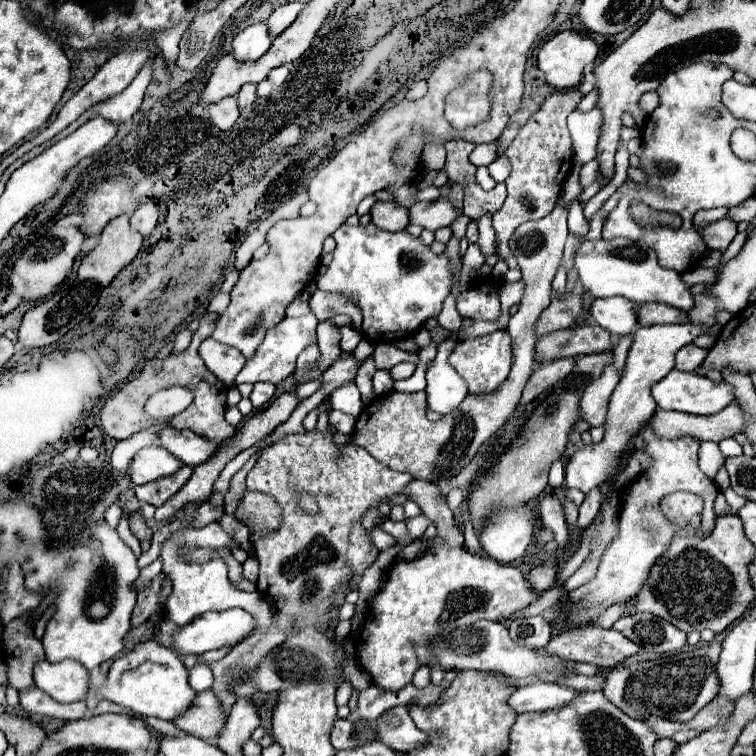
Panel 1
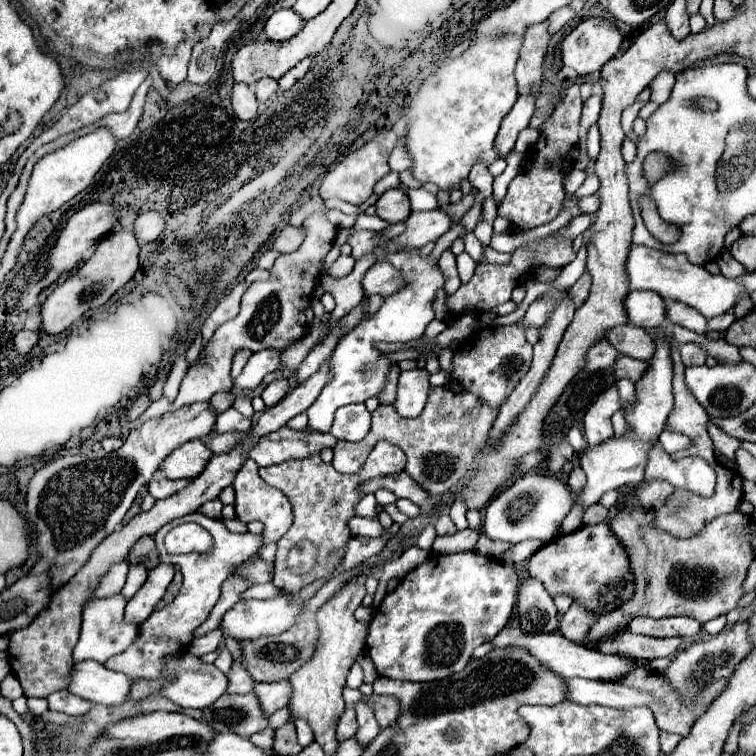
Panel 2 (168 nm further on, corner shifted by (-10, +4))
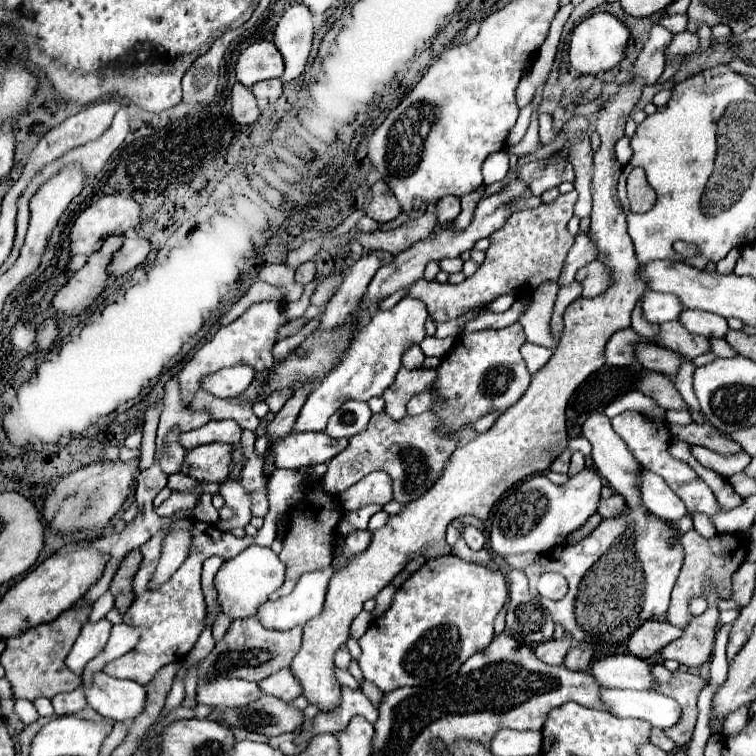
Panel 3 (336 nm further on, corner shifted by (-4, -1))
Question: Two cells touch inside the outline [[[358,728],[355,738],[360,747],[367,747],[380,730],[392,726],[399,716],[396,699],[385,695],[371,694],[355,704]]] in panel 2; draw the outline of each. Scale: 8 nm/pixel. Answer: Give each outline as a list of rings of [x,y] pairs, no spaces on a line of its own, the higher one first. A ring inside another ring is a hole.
[[[371,694],[371,696],[363,697],[363,701],[367,701],[373,706],[377,724],[383,728],[392,726],[399,716],[399,704],[396,699],[385,695]]]
[[[359,701],[355,704],[355,711],[357,714],[358,728],[355,738],[360,747],[367,747],[368,744],[376,738],[381,727],[377,724],[373,706],[367,701]]]

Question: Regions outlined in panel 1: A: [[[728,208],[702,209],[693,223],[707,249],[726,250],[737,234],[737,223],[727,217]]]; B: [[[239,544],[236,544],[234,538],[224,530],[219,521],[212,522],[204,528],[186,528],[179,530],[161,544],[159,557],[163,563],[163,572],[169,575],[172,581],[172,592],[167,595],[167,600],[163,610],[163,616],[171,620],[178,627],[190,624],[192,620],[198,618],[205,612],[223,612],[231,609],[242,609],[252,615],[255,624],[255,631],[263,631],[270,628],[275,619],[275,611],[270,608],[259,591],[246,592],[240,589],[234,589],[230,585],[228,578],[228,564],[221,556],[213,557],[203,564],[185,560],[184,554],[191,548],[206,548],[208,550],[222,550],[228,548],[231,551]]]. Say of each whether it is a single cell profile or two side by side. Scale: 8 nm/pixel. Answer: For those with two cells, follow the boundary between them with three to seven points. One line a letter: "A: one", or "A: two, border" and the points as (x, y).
A: two, border (726, 217), (705, 223), (697, 229)
B: one

